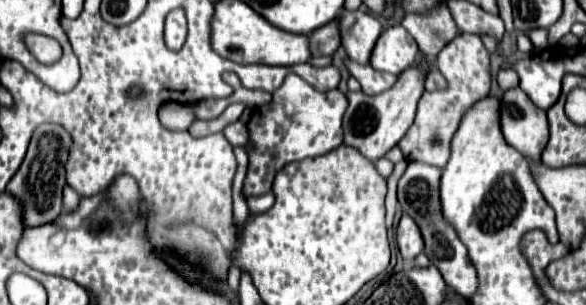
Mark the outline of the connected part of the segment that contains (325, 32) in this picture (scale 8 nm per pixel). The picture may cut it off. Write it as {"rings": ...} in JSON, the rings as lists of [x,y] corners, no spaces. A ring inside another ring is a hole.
{"rings":[[[339,18],[321,26],[319,30],[311,32],[311,52],[313,56],[331,56],[341,46],[341,32],[339,32]]]}

